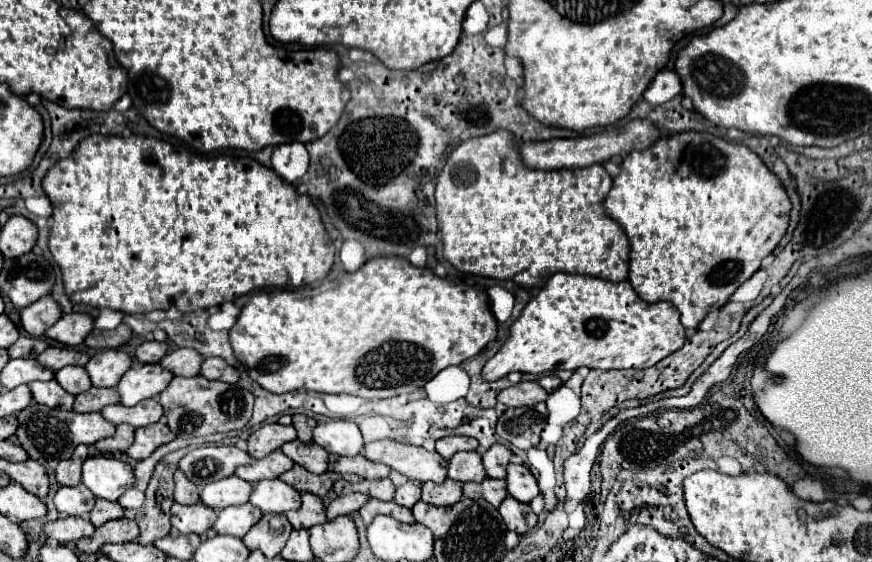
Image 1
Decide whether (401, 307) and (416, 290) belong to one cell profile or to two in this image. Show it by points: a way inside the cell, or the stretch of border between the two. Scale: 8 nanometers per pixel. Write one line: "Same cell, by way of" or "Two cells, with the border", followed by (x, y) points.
Same cell, by way of (408, 298)

